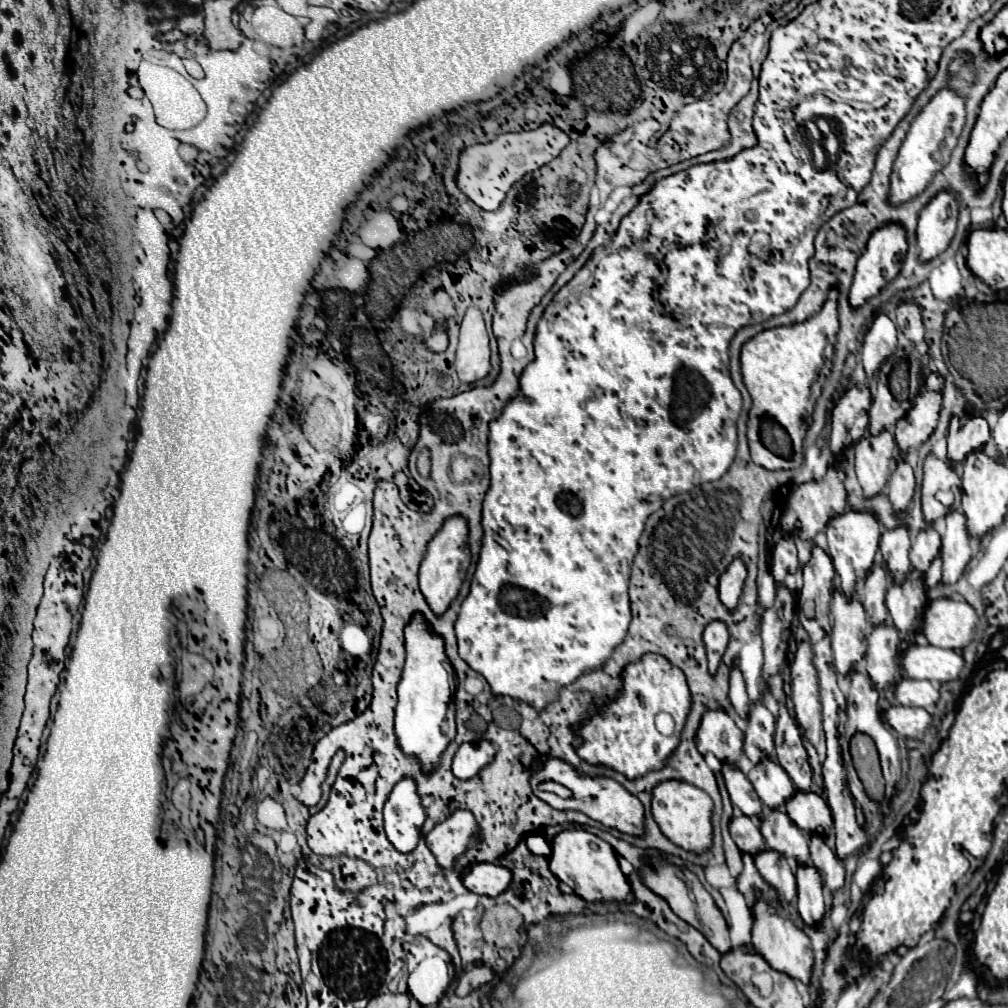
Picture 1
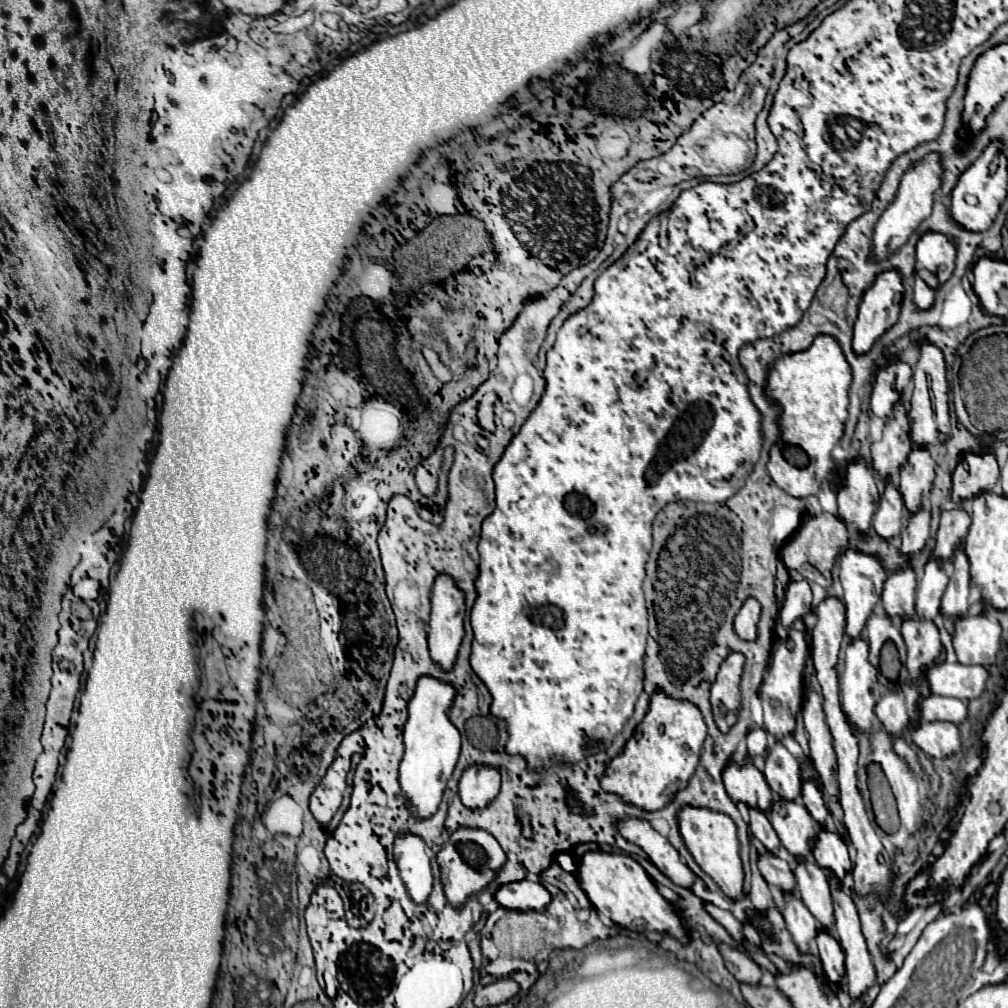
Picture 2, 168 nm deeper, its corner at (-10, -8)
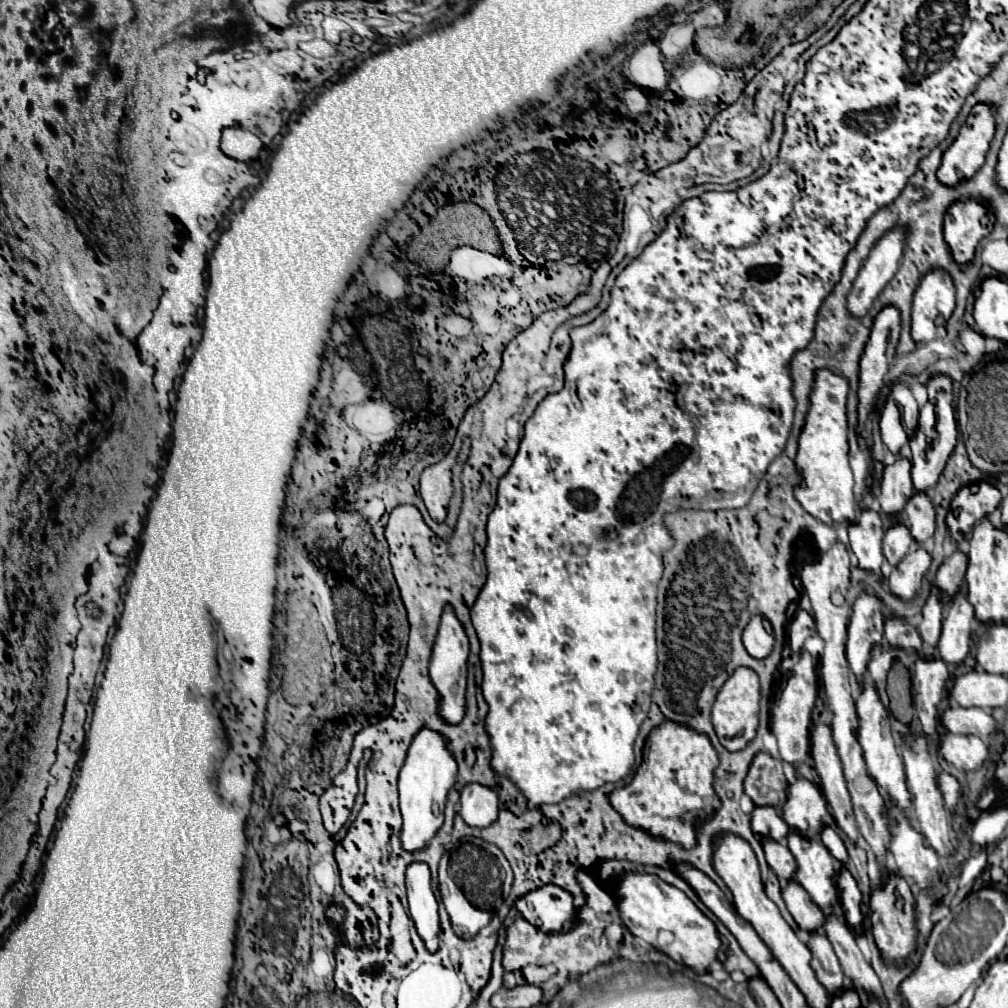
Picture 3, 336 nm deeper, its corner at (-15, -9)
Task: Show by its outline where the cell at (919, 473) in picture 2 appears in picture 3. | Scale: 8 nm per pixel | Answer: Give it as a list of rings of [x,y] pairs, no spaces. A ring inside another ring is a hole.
[[[915,493],[911,497],[911,503],[907,503],[903,515],[905,515],[907,527],[919,547],[929,537],[933,537],[933,533],[935,533],[935,507],[927,495]]]

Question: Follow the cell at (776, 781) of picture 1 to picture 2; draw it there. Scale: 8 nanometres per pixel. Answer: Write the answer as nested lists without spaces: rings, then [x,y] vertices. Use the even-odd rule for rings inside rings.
[[[774,796],[768,818],[792,856],[810,856],[810,838],[818,834],[820,824],[810,816],[806,806],[798,800],[782,800],[780,796]]]

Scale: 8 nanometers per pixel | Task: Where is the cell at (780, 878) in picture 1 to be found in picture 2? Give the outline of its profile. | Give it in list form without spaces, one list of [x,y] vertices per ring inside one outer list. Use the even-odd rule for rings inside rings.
[[[782,892],[782,902],[784,910],[782,916],[786,920],[786,928],[792,934],[796,946],[800,952],[812,950],[814,944],[814,934],[818,934],[818,920],[810,914],[802,898],[798,898],[796,892]]]

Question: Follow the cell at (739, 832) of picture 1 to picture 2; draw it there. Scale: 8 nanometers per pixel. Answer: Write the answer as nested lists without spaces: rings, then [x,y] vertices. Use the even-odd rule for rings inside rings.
[[[764,852],[758,854],[758,868],[764,876],[766,882],[774,884],[776,888],[784,890],[794,890],[794,874],[788,862],[784,862],[782,858],[776,858],[772,852]]]

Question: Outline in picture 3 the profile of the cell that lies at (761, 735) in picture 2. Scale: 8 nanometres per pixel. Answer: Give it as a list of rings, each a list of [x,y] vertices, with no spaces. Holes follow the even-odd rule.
[[[767,753],[755,755],[745,779],[745,793],[755,805],[779,809],[789,795],[789,781],[783,773],[783,763]]]

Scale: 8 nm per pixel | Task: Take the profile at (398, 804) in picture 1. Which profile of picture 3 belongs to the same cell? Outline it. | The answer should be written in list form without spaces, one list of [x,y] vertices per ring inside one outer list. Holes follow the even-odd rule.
[[[411,863],[407,869],[407,897],[409,911],[419,937],[429,953],[439,949],[439,913],[437,899],[429,885],[429,867],[425,863]]]

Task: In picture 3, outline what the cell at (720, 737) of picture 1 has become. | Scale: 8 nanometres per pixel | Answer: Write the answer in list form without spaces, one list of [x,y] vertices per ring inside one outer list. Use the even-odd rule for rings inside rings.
[[[755,807],[751,825],[753,825],[753,833],[757,833],[763,839],[783,841],[789,835],[787,823],[783,823],[783,819],[773,807]]]

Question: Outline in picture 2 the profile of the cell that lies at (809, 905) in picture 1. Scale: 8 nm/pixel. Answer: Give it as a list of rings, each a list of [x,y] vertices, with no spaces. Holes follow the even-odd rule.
[[[820,928],[818,936],[816,936],[816,944],[818,944],[818,952],[820,952],[826,980],[830,984],[838,984],[846,972],[844,970],[844,950],[842,950],[840,942],[832,936],[830,930]]]

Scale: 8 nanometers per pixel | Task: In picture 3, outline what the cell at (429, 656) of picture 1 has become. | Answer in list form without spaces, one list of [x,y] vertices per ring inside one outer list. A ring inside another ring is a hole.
[[[423,729],[415,735],[407,751],[407,759],[401,767],[399,773],[399,809],[403,817],[401,845],[409,853],[425,849],[433,835],[443,825],[443,807],[449,789],[455,785],[457,775],[457,763],[445,745],[447,741],[439,733]]]

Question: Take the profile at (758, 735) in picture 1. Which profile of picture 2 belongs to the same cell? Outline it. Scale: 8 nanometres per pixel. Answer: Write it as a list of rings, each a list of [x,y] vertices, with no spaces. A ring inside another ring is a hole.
[[[780,740],[766,754],[764,778],[766,778],[768,786],[772,788],[772,792],[776,792],[780,798],[786,798],[786,800],[798,798],[798,794],[800,794],[798,782],[802,780],[800,764],[786,750],[786,746]]]

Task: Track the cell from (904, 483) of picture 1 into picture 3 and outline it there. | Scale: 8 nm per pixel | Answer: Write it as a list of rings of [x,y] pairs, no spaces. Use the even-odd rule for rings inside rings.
[[[917,549],[909,553],[899,567],[893,567],[893,573],[889,575],[889,589],[897,599],[913,601],[921,589],[921,581],[925,573],[929,571],[931,559],[925,549]]]

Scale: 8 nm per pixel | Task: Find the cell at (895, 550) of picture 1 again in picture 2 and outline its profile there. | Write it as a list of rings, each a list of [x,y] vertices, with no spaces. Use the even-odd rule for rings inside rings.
[[[904,566],[888,574],[882,592],[882,604],[890,618],[912,618],[914,616],[914,592],[918,576],[912,566]]]

